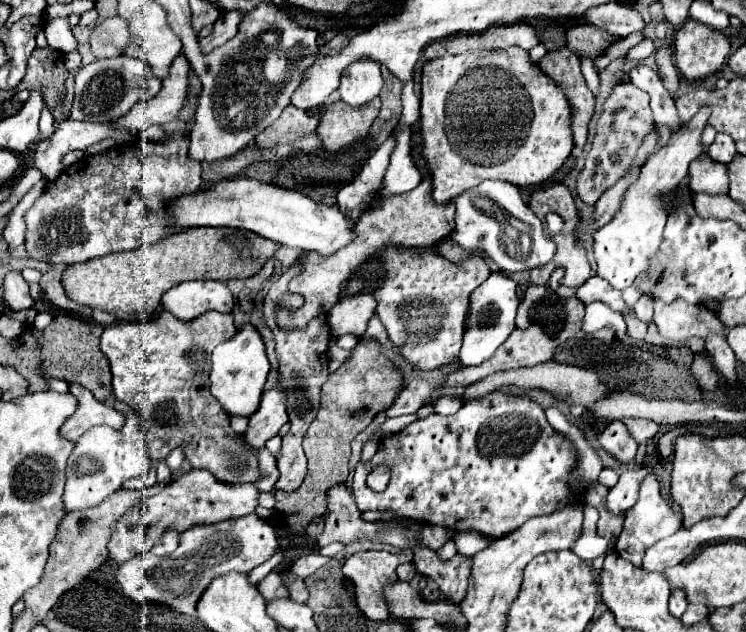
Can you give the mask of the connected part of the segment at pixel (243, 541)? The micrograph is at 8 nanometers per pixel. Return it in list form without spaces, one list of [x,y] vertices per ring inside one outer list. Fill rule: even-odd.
[[[256,512],[222,520],[220,524],[206,524],[186,530],[180,536],[180,546],[164,558],[152,554],[140,554],[132,560],[126,560],[118,566],[116,582],[124,596],[130,596],[140,602],[156,602],[166,604],[176,612],[194,616],[198,596],[202,596],[204,586],[210,584],[212,578],[224,572],[242,572],[248,574],[252,568],[268,560],[278,548],[274,528],[260,518]]]

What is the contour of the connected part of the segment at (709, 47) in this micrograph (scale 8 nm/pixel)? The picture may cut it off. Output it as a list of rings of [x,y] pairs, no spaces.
[[[688,20],[674,36],[674,62],[682,78],[698,82],[718,72],[730,52],[724,32]]]

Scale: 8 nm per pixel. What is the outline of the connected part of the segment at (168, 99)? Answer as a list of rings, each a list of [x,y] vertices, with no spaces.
[[[184,54],[176,56],[172,62],[170,76],[162,82],[160,94],[156,94],[152,100],[144,100],[136,104],[128,114],[116,120],[120,128],[128,130],[146,130],[152,124],[166,124],[174,118],[178,118],[178,112],[186,106],[188,98],[188,74],[190,64]]]

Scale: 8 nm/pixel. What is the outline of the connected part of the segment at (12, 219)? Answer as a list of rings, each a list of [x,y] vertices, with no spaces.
[[[42,180],[40,184],[36,184],[34,188],[30,188],[24,198],[10,210],[8,214],[8,222],[6,222],[6,230],[4,230],[4,240],[8,242],[10,248],[18,248],[20,244],[24,244],[24,234],[26,234],[26,226],[24,226],[24,216],[28,212],[28,208],[32,208],[32,204],[36,202],[36,198],[42,194],[42,190],[46,188],[46,180]]]

